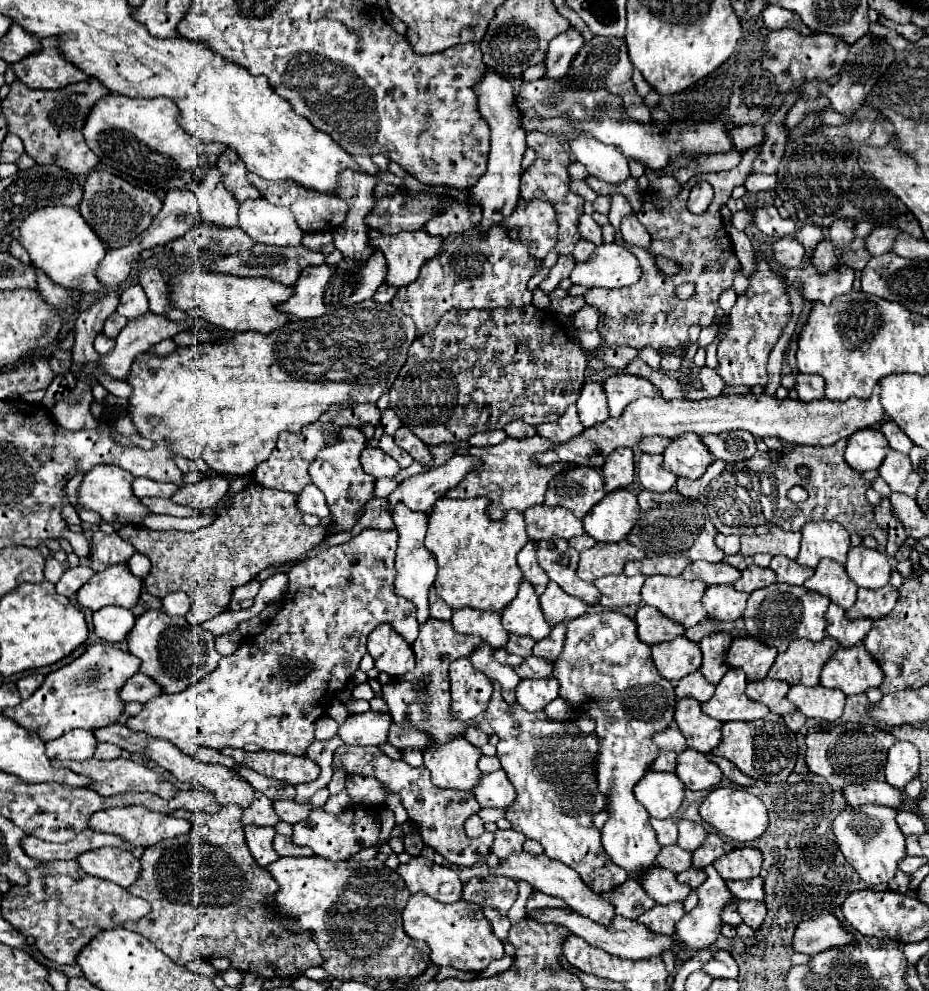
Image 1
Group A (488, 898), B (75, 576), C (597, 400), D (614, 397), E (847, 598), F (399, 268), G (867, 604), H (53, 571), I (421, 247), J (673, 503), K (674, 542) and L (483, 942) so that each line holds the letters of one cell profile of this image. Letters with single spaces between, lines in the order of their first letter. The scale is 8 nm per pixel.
A
B
C
D
E
F I
G
H
J K
L

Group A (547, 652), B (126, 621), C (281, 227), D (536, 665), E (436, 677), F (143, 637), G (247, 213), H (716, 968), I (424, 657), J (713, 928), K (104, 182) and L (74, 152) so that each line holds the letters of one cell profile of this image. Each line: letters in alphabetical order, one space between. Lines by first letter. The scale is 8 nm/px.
A
B
C G
D
E I
F
H
J
K
L

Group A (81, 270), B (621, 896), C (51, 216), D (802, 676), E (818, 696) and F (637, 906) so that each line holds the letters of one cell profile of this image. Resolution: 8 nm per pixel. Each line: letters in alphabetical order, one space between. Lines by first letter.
A C
B F
D
E

